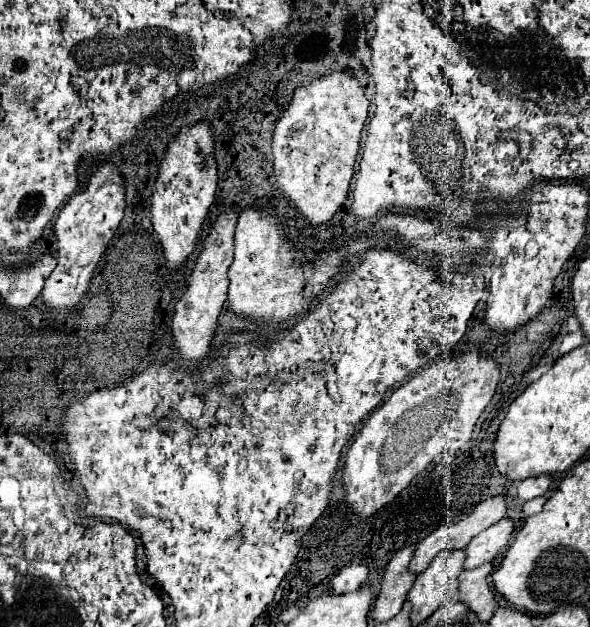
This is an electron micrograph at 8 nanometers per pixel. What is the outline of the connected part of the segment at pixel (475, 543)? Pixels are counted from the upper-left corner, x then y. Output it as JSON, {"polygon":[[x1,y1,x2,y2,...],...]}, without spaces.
{"polygon":[[503,519,491,525,489,529,481,531,477,537,473,537,471,543,465,547,463,569,473,569,487,561,493,561,499,555,499,551,507,547,511,533,513,533,513,521]]}

